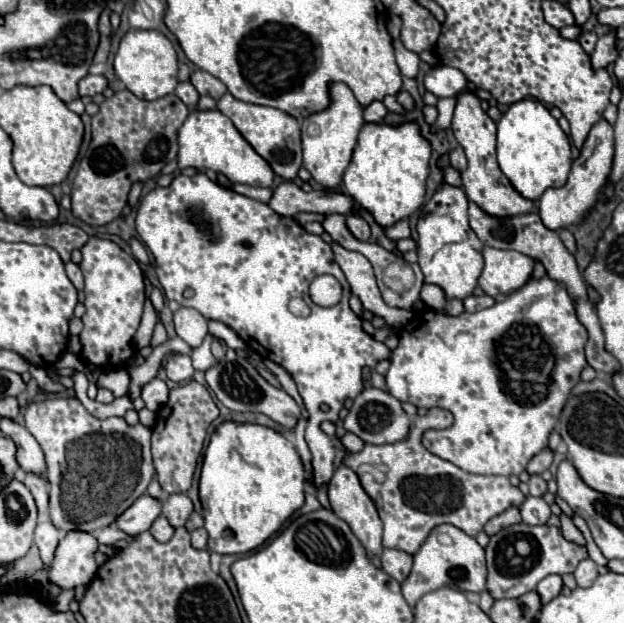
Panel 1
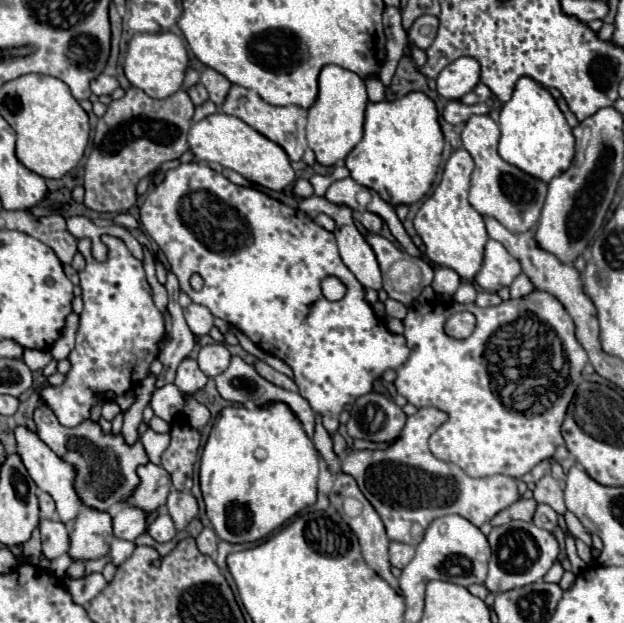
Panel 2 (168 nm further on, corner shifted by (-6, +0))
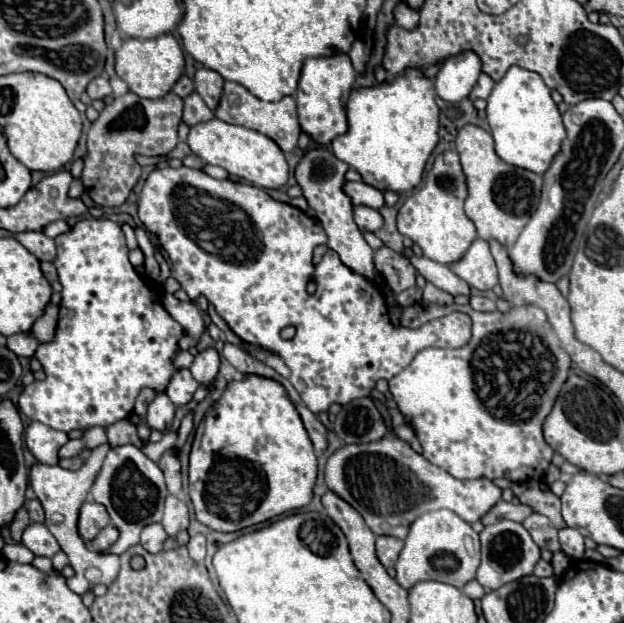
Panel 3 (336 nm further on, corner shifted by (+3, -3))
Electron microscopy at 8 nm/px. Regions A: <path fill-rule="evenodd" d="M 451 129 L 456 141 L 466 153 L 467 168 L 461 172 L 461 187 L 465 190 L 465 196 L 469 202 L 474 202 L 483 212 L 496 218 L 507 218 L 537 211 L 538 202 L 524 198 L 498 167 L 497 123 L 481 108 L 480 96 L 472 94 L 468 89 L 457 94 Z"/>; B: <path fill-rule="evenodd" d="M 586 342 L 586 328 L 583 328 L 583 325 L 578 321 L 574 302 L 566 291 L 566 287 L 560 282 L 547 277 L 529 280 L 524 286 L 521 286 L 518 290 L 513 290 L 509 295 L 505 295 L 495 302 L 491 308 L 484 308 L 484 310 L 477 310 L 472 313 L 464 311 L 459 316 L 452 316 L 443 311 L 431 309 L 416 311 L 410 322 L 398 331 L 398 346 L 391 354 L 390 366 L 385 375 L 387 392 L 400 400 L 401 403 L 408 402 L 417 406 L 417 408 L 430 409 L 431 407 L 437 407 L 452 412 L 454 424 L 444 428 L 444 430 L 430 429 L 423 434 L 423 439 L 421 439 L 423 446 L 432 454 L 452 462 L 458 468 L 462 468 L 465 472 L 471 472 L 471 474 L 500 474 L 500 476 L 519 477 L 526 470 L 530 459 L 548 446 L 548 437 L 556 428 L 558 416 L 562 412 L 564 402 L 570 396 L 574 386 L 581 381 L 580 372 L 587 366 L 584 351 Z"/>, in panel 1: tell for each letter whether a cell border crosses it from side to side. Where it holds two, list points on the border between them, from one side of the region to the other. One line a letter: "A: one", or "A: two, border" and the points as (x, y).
A: one
B: one

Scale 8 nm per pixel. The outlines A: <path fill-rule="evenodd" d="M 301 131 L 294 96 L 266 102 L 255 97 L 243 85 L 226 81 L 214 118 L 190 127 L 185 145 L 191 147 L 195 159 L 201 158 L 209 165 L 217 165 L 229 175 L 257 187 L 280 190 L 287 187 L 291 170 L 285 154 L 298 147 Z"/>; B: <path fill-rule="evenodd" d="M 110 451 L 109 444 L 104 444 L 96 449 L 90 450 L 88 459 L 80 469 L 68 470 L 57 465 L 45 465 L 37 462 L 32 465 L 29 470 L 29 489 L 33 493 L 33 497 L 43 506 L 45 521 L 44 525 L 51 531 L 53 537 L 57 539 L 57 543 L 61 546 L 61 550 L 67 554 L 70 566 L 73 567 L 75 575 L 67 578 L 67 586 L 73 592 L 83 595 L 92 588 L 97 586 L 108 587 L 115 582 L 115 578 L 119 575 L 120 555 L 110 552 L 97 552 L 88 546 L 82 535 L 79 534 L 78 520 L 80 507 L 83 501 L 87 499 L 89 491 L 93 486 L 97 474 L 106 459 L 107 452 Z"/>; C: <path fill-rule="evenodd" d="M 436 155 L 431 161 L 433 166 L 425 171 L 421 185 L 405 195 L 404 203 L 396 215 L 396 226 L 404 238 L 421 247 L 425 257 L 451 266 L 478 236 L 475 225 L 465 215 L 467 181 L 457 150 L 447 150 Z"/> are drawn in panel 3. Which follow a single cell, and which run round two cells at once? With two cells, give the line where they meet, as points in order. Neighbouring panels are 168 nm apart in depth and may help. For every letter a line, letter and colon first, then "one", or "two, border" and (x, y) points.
A: two, border (214, 118), (247, 126), (266, 134), (284, 154)
B: one
C: one

